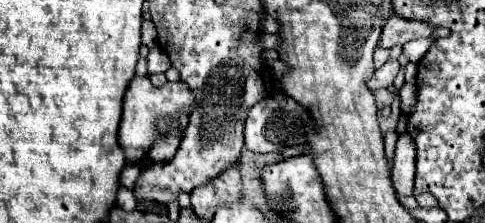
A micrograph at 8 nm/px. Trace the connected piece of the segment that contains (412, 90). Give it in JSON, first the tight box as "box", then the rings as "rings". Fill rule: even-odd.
{"box":[400,83,416,117],"rings":[[[406,83],[400,89],[400,101],[402,101],[402,115],[408,117],[412,113],[414,103],[416,103],[416,85],[414,83]]]}

